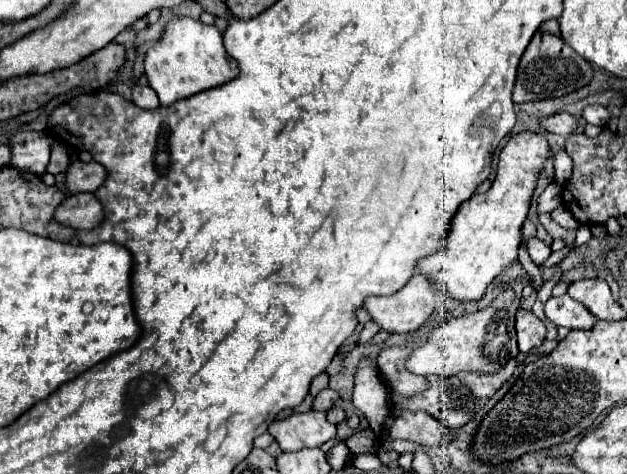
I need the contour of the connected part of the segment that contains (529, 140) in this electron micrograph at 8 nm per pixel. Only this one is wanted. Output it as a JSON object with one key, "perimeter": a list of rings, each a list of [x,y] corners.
{"perimeter":[[[524,130],[512,136],[500,150],[498,172],[492,188],[486,194],[472,196],[458,208],[446,238],[446,246],[440,252],[420,260],[418,272],[440,284],[442,290],[460,302],[480,300],[492,280],[518,256],[520,228],[528,216],[532,194],[542,174],[544,162],[548,160],[548,152],[550,146],[544,134]]]}

